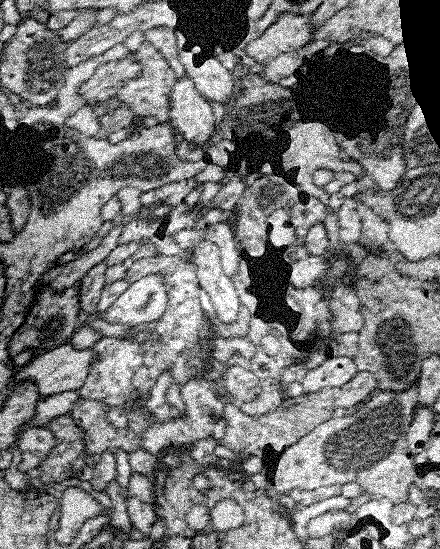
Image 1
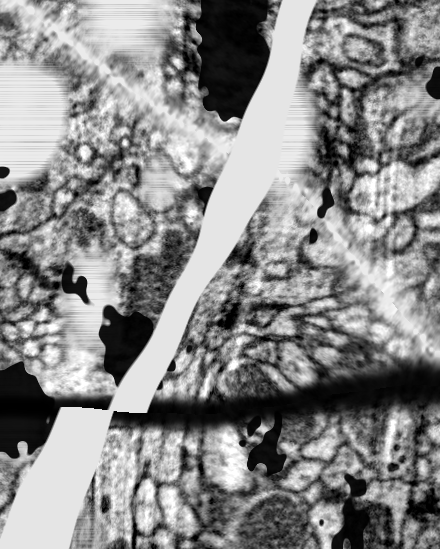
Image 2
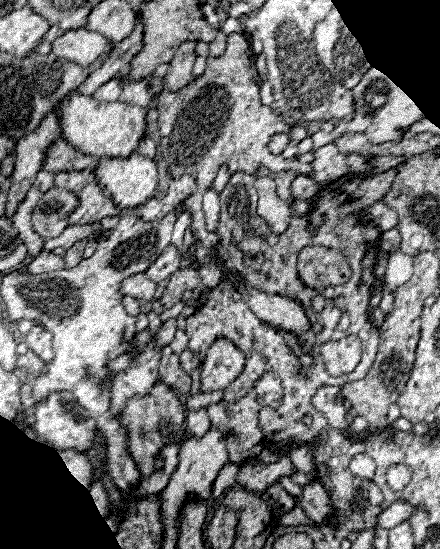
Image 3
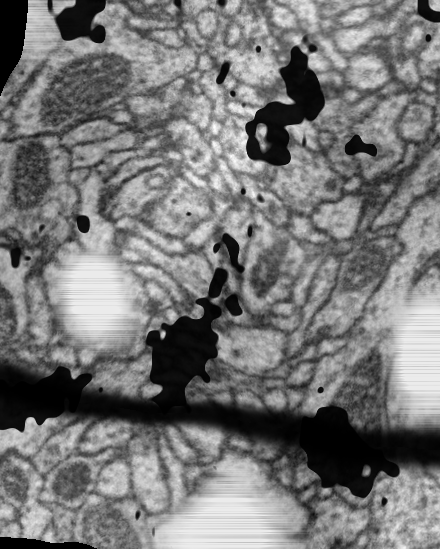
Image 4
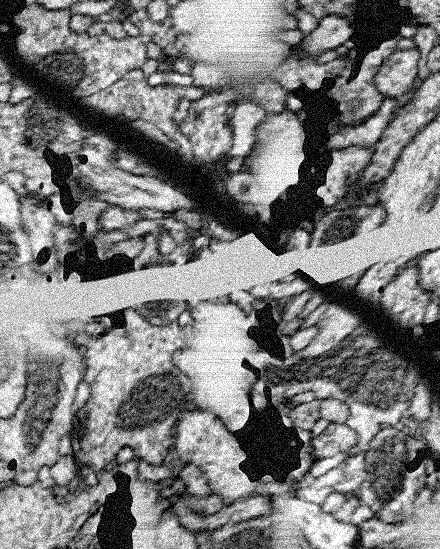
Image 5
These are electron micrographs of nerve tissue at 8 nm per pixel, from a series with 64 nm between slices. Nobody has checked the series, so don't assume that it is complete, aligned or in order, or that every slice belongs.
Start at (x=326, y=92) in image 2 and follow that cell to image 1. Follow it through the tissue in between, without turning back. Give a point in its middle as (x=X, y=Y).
(x=140, y=490)

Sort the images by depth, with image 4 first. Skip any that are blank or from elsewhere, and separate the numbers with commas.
4, 5, 1, 3, 2

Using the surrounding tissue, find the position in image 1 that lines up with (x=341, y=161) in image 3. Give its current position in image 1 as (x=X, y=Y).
(x=360, y=234)

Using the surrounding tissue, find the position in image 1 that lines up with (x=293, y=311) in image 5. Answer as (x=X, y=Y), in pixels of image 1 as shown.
(x=126, y=229)

